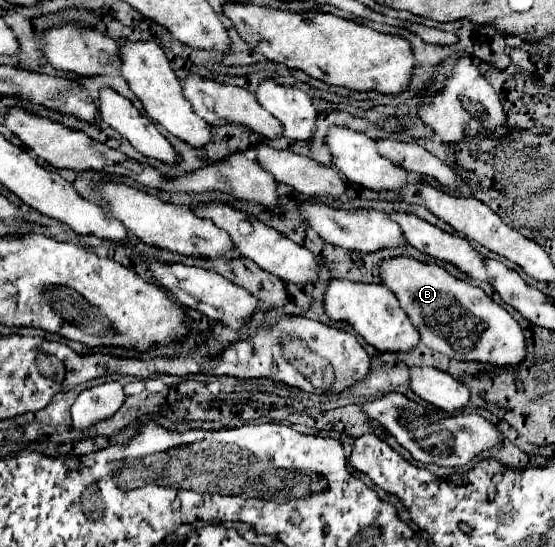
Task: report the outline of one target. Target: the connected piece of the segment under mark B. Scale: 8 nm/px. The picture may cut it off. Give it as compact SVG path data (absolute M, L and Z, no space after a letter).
M407 256L381 262L381 278L423 334L421 344L431 350L461 362L489 362L501 370L517 368L525 360L527 342L519 322L467 280L453 278L437 264L423 264Z

